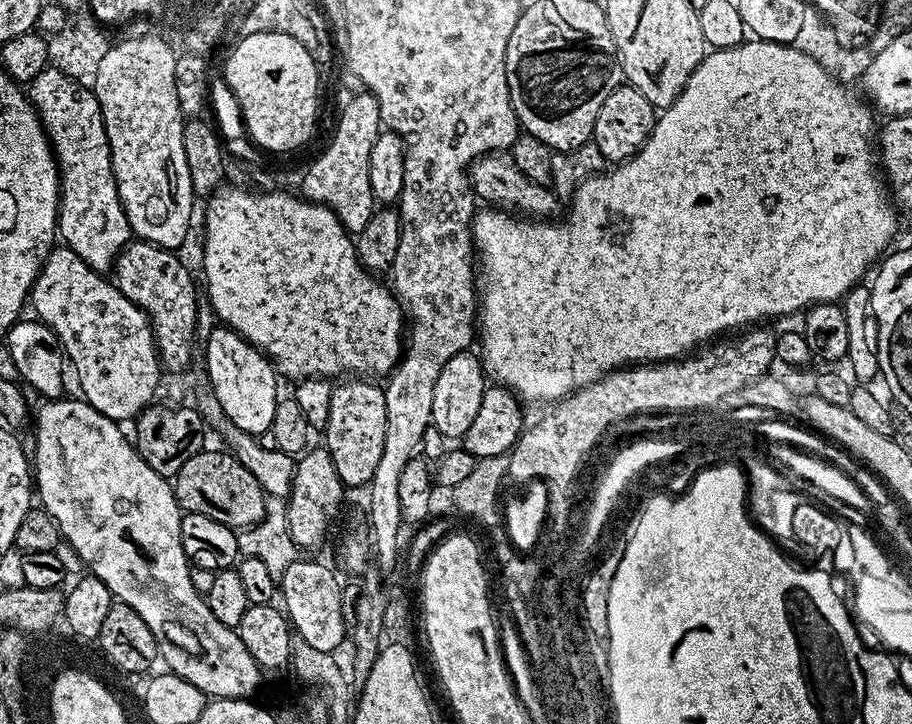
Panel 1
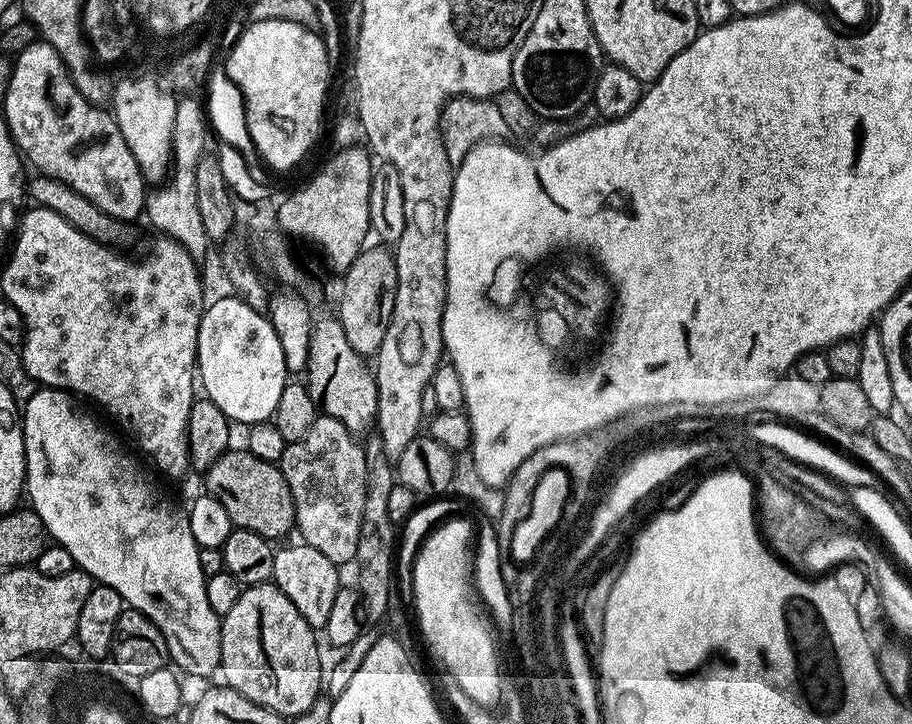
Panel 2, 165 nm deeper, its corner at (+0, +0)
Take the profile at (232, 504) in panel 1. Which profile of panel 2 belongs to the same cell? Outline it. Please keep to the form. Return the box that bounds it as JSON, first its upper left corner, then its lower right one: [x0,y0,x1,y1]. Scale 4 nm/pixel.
[203,450,295,542]

